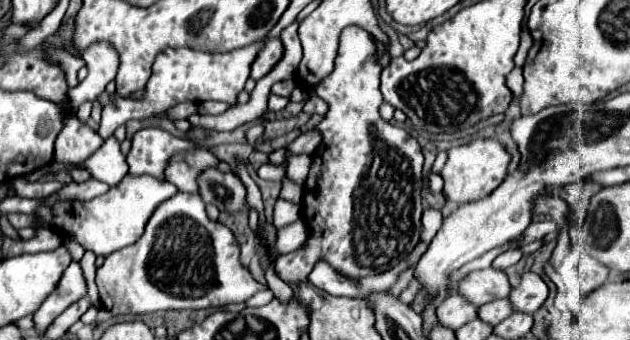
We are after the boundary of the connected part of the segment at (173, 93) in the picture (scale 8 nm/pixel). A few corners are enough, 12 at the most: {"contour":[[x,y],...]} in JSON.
{"contour":[[260,46],[166,48],[142,100],[104,106],[106,140],[184,100],[234,104]]}

